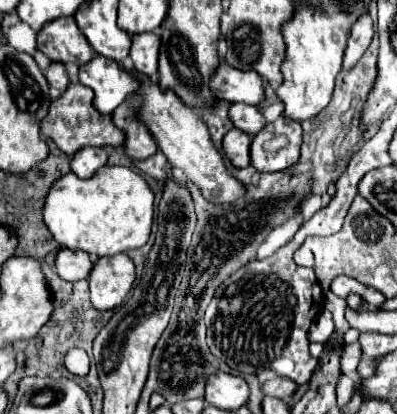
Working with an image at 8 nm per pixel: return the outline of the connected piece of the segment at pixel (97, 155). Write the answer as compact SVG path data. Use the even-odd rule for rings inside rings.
M83 147L73 155L71 171L81 179L89 179L93 177L93 173L97 173L97 169L107 163L107 157L107 151L101 147Z

